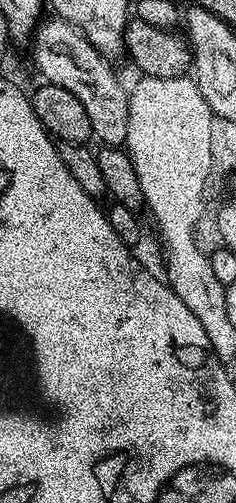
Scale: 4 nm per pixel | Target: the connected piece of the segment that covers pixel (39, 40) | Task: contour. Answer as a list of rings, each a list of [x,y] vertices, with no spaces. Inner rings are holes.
[[[55,16],[49,17],[50,20],[41,21],[36,27],[30,42],[32,46],[32,62],[36,65],[36,70],[41,74],[43,81],[49,86],[66,88],[66,92],[71,92],[86,108],[86,116],[90,116],[90,128],[92,137],[98,143],[104,146],[123,147],[128,141],[128,95],[129,91],[124,90],[120,83],[120,78],[116,75],[116,70],[111,66],[109,59],[82,36],[78,28],[74,28],[72,23],[64,21],[62,18]]]

